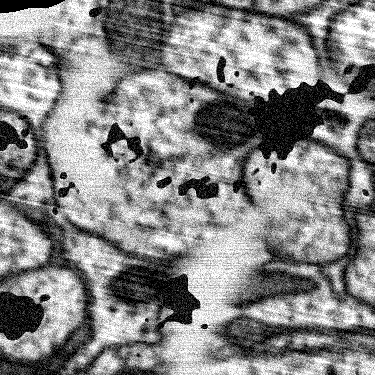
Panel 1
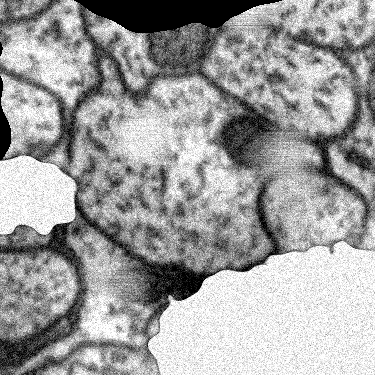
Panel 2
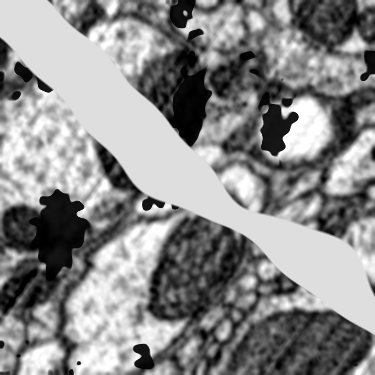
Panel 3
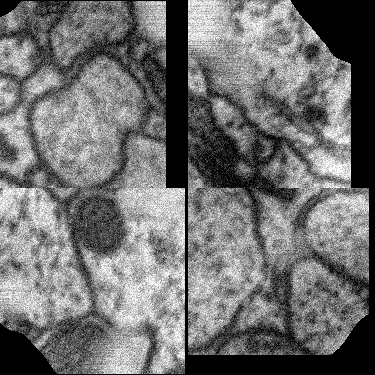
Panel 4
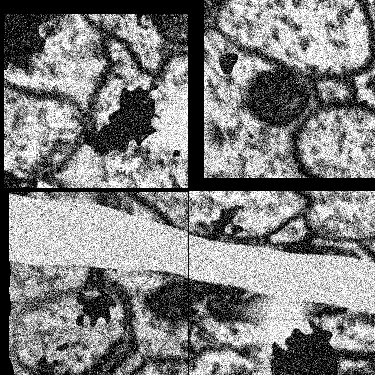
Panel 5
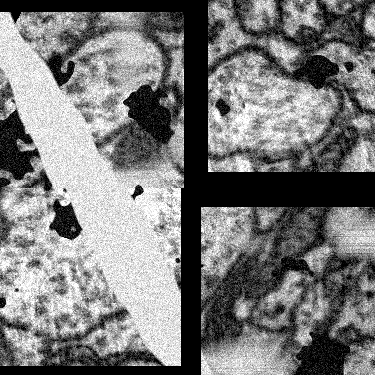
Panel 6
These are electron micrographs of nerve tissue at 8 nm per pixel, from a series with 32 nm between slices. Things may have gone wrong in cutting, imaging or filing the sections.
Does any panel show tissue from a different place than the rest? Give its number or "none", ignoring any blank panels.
3

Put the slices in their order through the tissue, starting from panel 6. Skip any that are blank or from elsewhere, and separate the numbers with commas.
6, 4, 5, 1, 2

